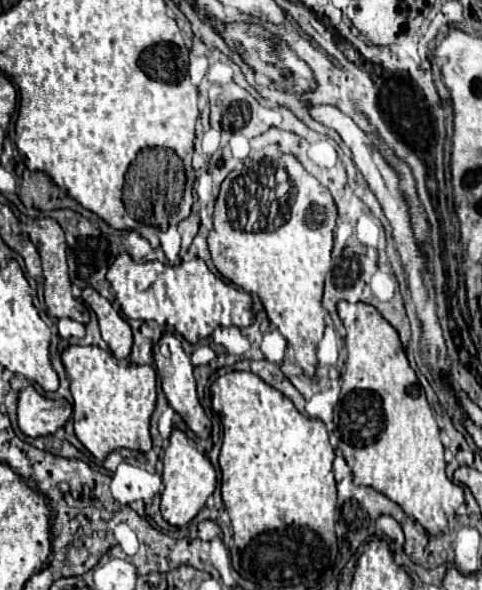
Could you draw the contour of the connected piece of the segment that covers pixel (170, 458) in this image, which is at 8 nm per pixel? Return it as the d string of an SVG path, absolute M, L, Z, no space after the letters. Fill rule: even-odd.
M180 429L172 431L170 443L168 443L166 451L164 451L162 463L164 463L164 471L162 471L164 491L162 491L160 513L162 513L164 521L168 521L170 525L184 527L186 523L190 523L196 517L196 513L204 507L206 499L216 489L214 467L212 467L210 459L204 453L200 453Z

